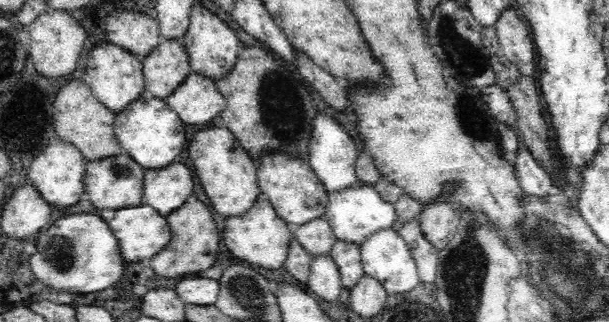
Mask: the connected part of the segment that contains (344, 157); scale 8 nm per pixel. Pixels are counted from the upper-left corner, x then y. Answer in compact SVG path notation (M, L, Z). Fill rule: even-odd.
M321 116L315 120L315 130L311 129L310 132L308 160L313 172L321 178L321 183L325 185L325 191L328 194L335 190L345 190L357 180L355 165L360 157L361 152L357 151L357 144L353 142L353 138L339 124L335 124L333 118Z

